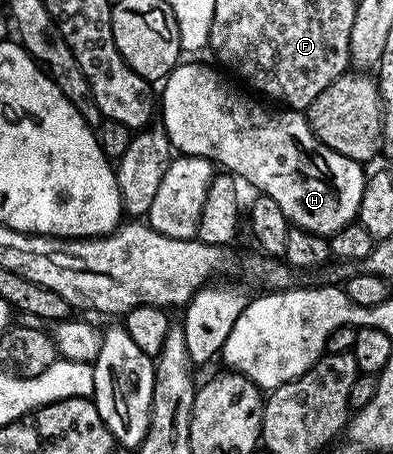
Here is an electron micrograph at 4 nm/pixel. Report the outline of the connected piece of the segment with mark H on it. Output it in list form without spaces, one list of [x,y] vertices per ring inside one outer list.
[[[179,63],[167,77],[164,78],[162,89],[162,101],[160,97],[160,117],[162,113],[161,128],[166,130],[170,147],[179,154],[188,157],[206,157],[209,161],[213,161],[215,166],[221,167],[225,172],[233,175],[235,178],[247,181],[252,188],[263,197],[271,197],[276,199],[276,203],[280,203],[280,211],[284,211],[287,221],[295,229],[303,229],[305,233],[314,233],[318,237],[329,239],[333,233],[340,231],[345,225],[351,224],[357,218],[358,208],[360,207],[360,199],[364,195],[364,187],[366,186],[367,174],[362,173],[363,166],[357,161],[348,159],[344,155],[340,155],[336,151],[332,151],[332,147],[328,147],[322,140],[315,135],[310,129],[310,122],[305,112],[289,107],[271,107],[269,104],[263,103],[261,100],[255,99],[253,96],[245,97],[242,93],[233,93],[228,86],[222,82],[223,74],[217,68],[209,69],[206,65],[186,65]]]

